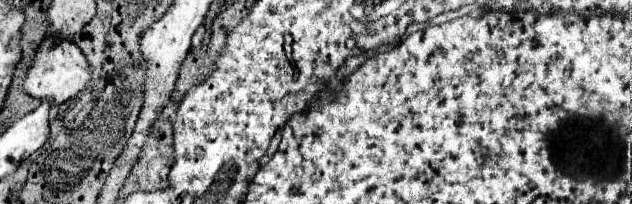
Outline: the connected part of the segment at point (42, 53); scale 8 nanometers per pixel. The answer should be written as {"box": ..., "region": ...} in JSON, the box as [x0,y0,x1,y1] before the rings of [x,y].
{"box":[23,37,91,103],"region":[[[47,37],[35,57],[33,67],[27,73],[27,79],[23,83],[25,91],[31,97],[37,99],[49,99],[51,103],[65,103],[67,99],[75,97],[77,93],[81,93],[87,83],[91,79],[91,71],[89,71],[89,61],[83,55],[83,51],[75,45],[75,41],[69,39],[55,39],[55,37]]]}

